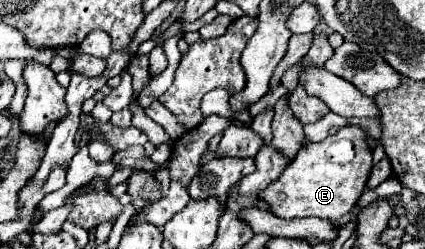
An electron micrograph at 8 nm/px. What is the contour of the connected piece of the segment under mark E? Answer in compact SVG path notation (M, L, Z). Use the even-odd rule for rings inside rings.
M345 125L325 141L305 143L287 169L263 189L259 197L269 203L271 213L281 219L321 217L335 221L347 215L357 205L373 169L373 155L367 137L367 131L359 125Z

